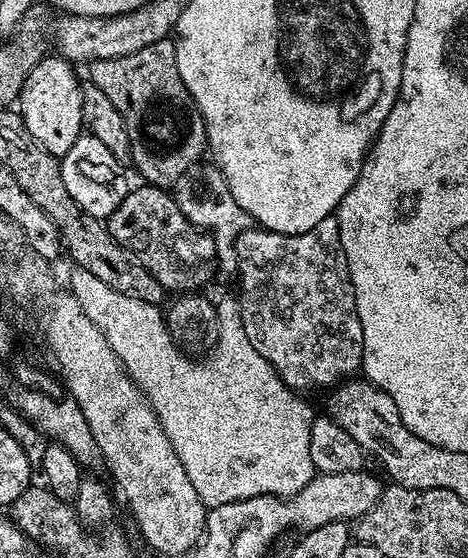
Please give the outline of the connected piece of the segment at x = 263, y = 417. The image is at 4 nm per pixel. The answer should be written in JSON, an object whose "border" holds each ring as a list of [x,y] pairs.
{"border":[[[80,264],[72,268],[68,289],[75,300],[79,300],[83,312],[87,312],[87,316],[103,332],[107,344],[111,344],[115,356],[125,367],[126,374],[141,389],[145,401],[156,412],[167,440],[171,440],[171,448],[175,448],[175,456],[179,456],[179,464],[183,464],[183,472],[187,472],[191,485],[195,492],[199,492],[199,500],[206,508],[264,494],[272,498],[289,498],[307,488],[315,473],[311,464],[314,411],[309,411],[308,404],[301,399],[304,397],[290,390],[272,364],[255,352],[255,344],[247,340],[241,304],[236,297],[216,303],[217,345],[204,360],[194,360],[178,347],[169,334],[167,318],[160,305],[121,295]]]}

